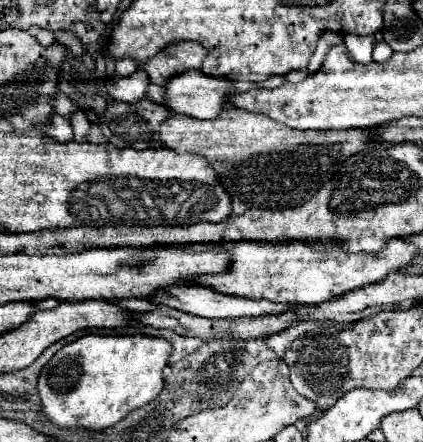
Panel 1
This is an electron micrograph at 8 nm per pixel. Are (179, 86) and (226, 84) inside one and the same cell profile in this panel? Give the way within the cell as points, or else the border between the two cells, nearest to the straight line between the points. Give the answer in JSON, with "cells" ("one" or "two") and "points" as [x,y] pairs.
{"cells":"one","points":[[205,83]]}

